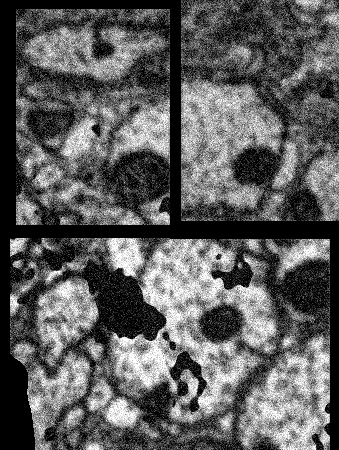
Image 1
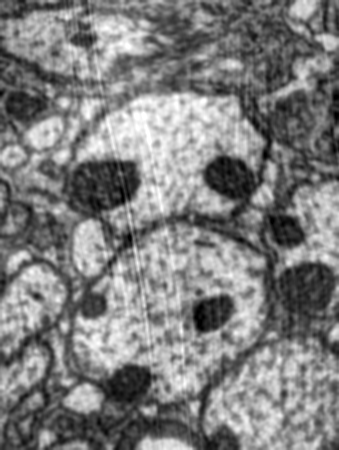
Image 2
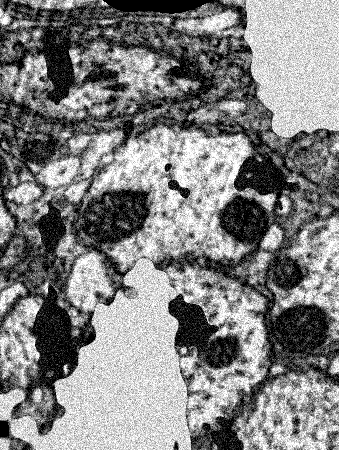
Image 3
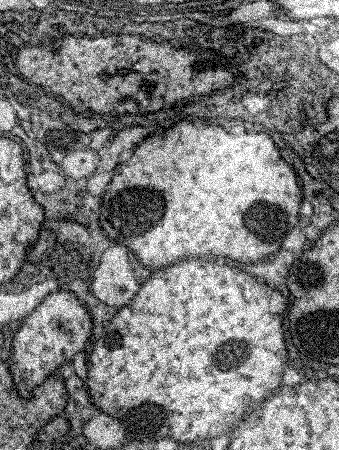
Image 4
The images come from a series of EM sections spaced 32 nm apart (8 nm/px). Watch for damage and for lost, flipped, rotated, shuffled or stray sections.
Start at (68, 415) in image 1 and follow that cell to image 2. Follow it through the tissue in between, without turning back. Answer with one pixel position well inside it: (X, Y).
(33, 404)

